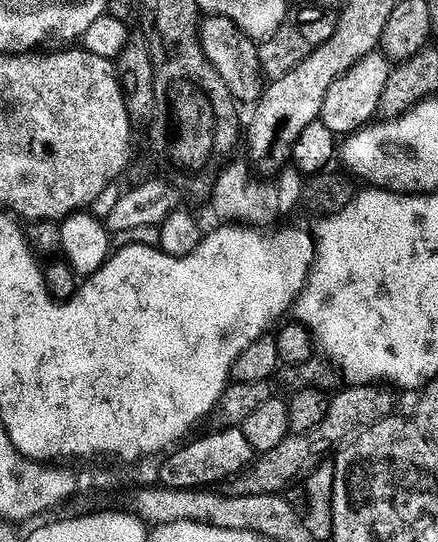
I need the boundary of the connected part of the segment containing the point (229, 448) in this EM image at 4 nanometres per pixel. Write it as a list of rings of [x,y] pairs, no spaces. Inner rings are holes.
[[[225,426],[222,429],[222,432],[213,432],[210,436],[199,437],[198,440],[190,439],[184,446],[170,451],[160,461],[160,483],[167,488],[208,489],[210,486],[221,486],[226,480],[249,468],[254,463],[255,453],[244,431],[237,426]]]

